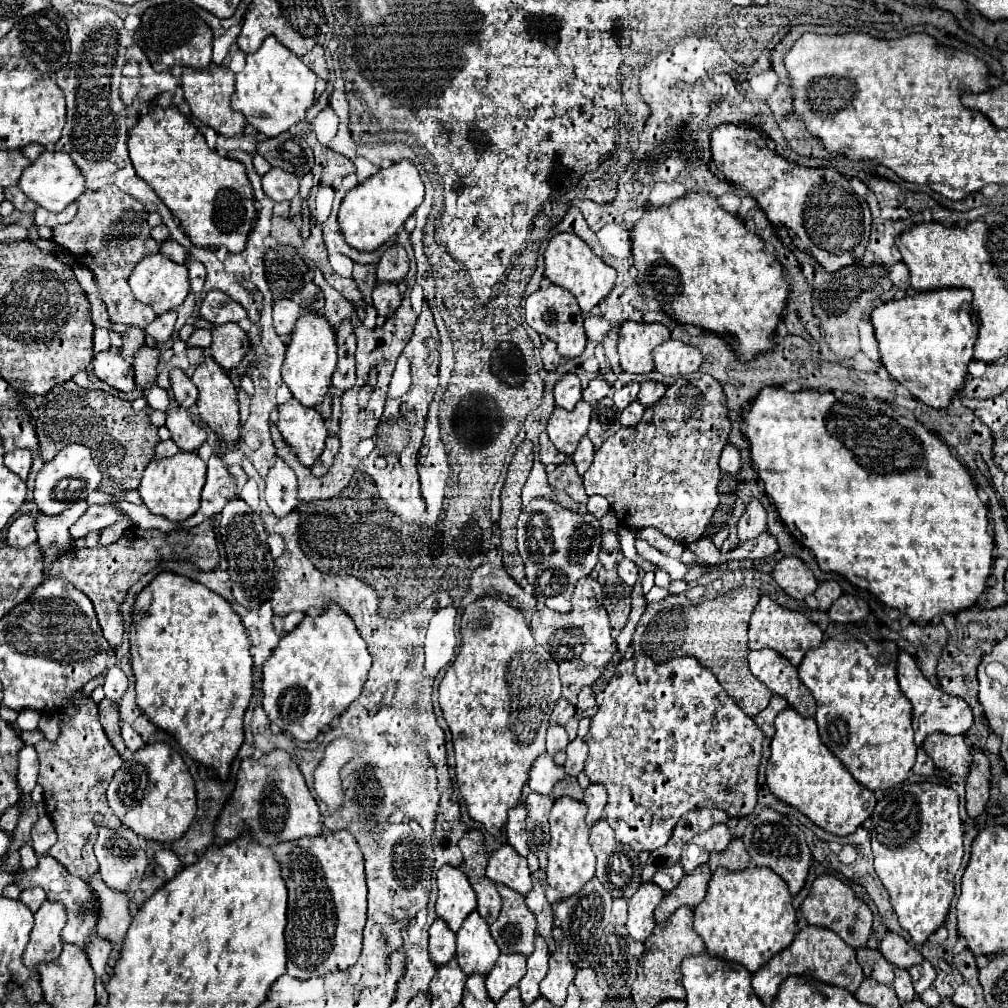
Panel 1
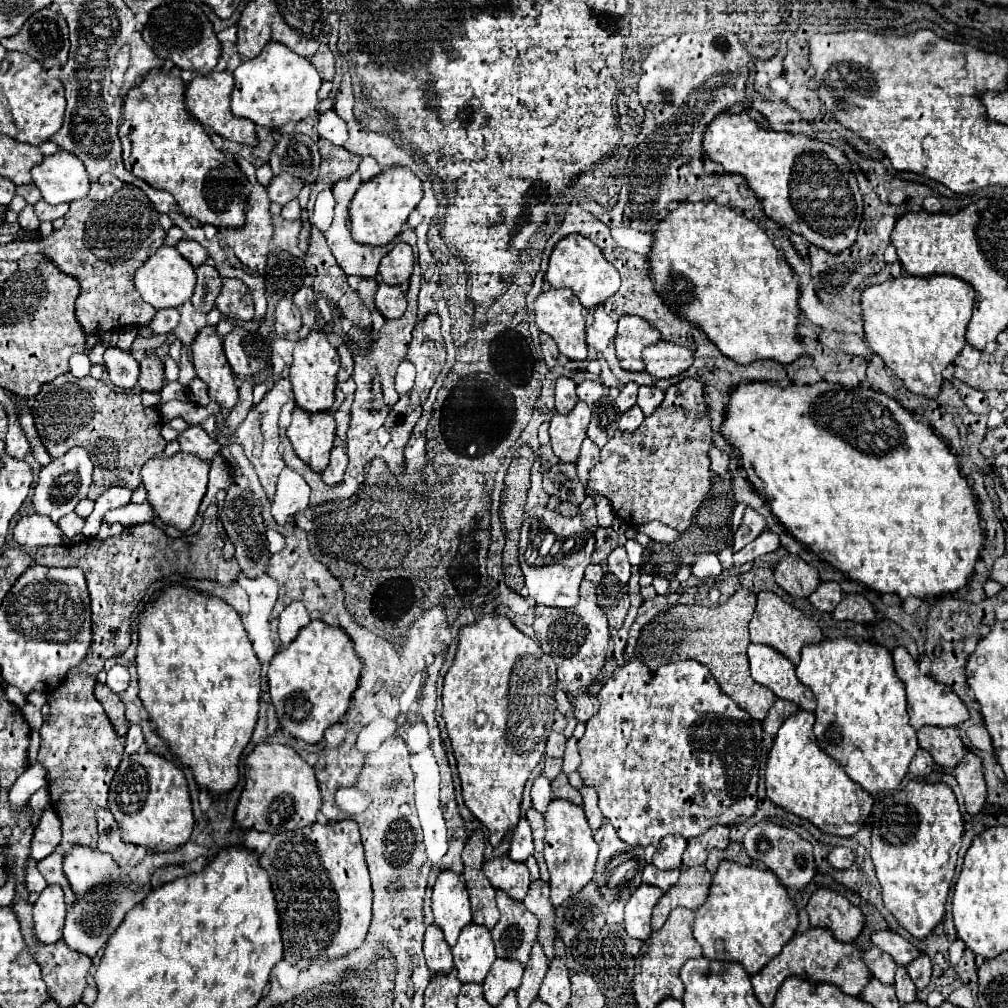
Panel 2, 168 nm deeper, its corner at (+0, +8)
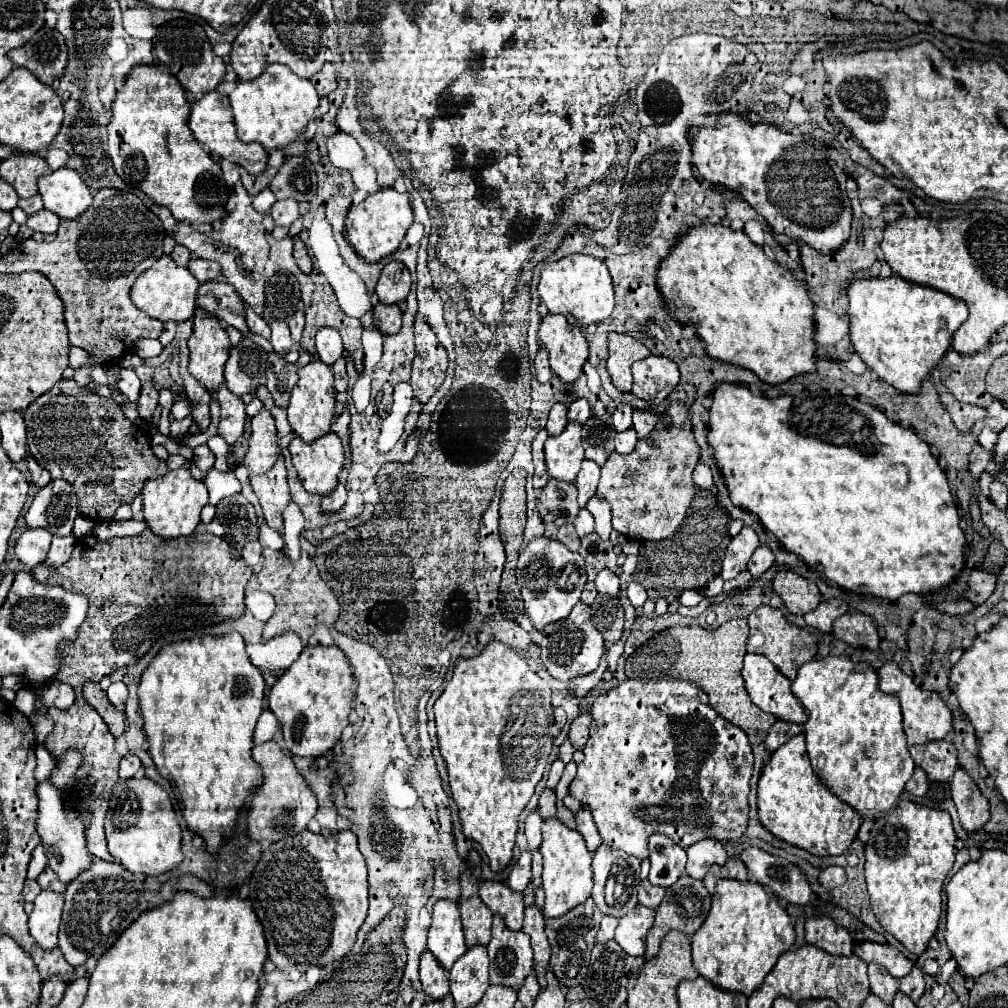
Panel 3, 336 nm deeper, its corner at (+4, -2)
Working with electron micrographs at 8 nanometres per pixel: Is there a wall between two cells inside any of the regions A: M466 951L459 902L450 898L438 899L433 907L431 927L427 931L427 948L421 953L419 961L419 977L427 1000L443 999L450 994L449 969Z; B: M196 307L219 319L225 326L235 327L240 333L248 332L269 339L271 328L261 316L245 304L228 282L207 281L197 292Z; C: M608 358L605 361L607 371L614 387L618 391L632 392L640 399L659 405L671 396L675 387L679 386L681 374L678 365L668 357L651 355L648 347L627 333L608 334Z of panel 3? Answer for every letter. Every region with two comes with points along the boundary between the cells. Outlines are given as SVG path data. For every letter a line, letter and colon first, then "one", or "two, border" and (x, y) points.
A: two, border (427, 948), (437, 960), (448, 970)
B: two, border (245, 304), (243, 313), (249, 331)
C: two, border (650, 355), (635, 361), (631, 365), (632, 391)

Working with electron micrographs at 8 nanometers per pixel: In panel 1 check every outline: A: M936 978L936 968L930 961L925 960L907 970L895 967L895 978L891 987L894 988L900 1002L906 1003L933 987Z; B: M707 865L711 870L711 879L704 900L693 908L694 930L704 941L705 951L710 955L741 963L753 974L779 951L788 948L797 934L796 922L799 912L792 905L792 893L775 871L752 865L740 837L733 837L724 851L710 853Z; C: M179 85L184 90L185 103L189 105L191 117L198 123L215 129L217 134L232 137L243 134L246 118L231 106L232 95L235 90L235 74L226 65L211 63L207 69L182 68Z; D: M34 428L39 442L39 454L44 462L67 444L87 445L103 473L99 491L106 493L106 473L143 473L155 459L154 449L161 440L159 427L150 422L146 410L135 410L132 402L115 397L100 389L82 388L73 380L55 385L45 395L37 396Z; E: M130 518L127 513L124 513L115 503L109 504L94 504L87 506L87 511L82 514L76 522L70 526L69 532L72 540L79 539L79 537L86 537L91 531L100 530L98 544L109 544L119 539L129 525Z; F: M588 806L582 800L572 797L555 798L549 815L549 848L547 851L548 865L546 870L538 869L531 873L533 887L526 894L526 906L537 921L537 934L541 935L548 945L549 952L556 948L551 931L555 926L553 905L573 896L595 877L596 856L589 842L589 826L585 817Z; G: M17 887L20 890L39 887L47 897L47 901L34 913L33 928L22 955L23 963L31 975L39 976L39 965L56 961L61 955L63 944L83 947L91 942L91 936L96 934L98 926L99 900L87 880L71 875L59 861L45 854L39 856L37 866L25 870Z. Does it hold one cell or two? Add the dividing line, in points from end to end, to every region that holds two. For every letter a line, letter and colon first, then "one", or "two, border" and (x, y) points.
A: two, border (907, 969), (913, 991), (917, 995)
B: two, border (751, 865), (749, 864), (742, 870), (719, 866), (711, 872)
C: one
D: one
E: two, border (128, 521), (126, 519), (117, 520), (100, 530)
F: two, border (545, 870), (546, 888), (544, 894), (545, 898), (552, 905)
G: two, border (47, 901), (58, 901), (63, 907), (65, 923), (60, 932), (60, 939), (63, 943)

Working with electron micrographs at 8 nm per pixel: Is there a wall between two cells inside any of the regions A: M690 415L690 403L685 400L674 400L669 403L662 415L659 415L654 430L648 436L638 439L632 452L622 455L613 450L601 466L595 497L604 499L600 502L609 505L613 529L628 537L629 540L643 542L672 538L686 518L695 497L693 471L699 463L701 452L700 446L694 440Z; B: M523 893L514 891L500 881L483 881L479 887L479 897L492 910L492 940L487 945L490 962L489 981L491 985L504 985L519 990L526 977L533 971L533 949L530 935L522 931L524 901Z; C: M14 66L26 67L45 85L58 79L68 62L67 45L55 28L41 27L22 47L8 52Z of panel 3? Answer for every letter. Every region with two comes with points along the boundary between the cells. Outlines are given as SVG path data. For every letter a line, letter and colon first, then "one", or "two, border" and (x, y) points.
A: one
B: two, border (493, 914), (497, 913), (503, 919), (503, 922), (513, 930), (520, 930)
C: one

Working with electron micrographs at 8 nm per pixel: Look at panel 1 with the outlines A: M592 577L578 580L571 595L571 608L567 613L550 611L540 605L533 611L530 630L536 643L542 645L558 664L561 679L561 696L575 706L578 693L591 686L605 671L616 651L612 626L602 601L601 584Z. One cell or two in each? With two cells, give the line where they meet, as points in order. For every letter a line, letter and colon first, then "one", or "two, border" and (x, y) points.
A: one

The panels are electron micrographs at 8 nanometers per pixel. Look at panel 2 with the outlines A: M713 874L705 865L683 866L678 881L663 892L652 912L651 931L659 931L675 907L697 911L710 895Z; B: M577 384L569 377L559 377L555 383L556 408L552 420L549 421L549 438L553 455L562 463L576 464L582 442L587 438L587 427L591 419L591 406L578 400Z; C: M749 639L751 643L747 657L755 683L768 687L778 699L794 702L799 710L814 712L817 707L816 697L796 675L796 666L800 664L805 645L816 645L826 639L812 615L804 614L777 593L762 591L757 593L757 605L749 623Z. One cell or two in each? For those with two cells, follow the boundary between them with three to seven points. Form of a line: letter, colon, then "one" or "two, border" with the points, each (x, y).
A: one
B: two, border (579, 400), (570, 412), (565, 414), (556, 413)
C: two, border (751, 643), (763, 643), (775, 648), (795, 666)

